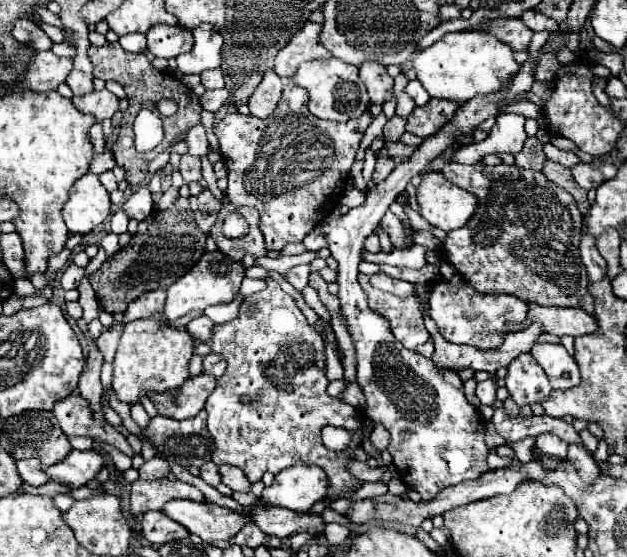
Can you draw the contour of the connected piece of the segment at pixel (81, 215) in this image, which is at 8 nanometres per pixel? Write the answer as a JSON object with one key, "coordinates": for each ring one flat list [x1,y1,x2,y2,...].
{"coordinates":[[89,170,71,188,69,200,63,206,63,220,71,234,87,234,109,216,109,210,109,194,97,174]]}

